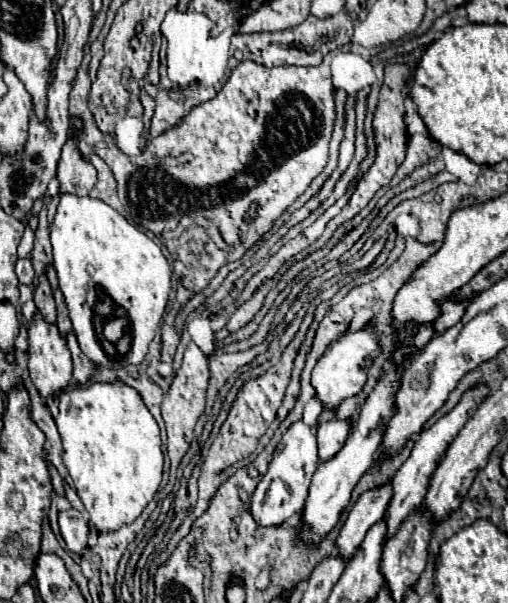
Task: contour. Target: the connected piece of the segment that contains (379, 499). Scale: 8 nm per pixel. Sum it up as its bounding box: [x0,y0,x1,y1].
[336,483,392,559]

